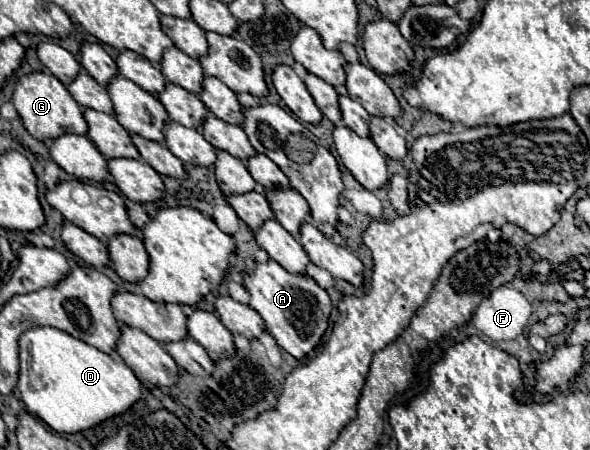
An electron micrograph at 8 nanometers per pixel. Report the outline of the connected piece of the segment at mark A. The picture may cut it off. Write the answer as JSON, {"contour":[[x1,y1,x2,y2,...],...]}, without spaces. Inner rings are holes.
{"contour":[[273,260,265,264,255,262,253,272,243,272,243,286,251,296,249,306,259,312,267,332,285,352,289,352,297,360,303,360,311,350,319,346,329,326,329,314,333,304,329,294,311,276,289,274]]}

